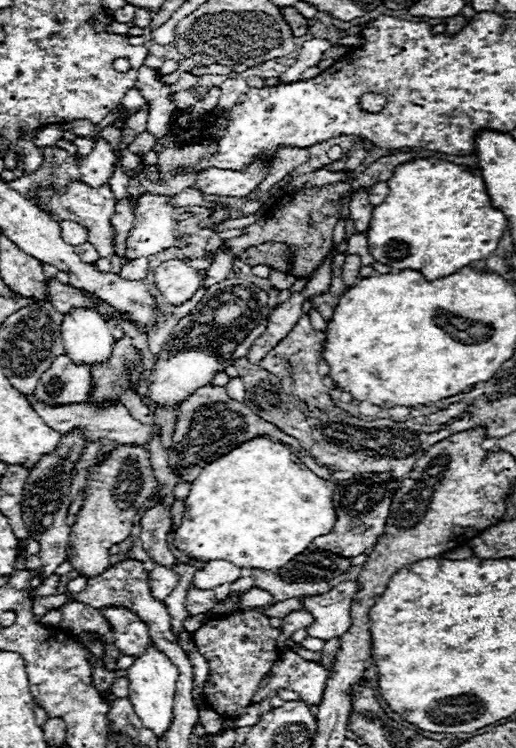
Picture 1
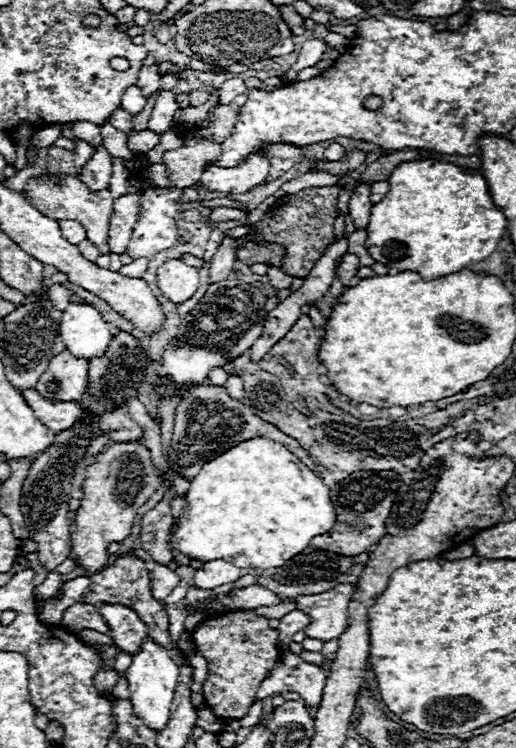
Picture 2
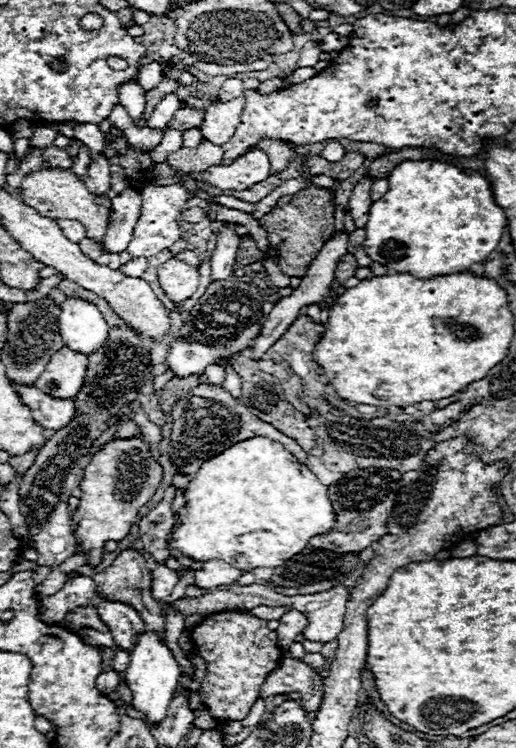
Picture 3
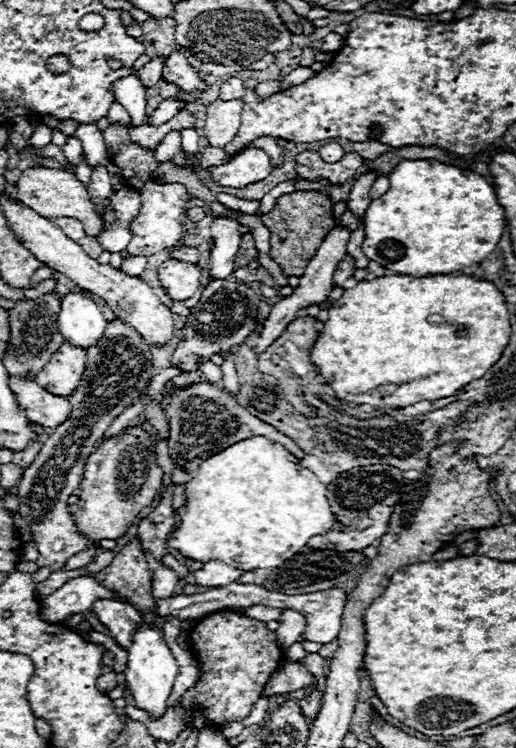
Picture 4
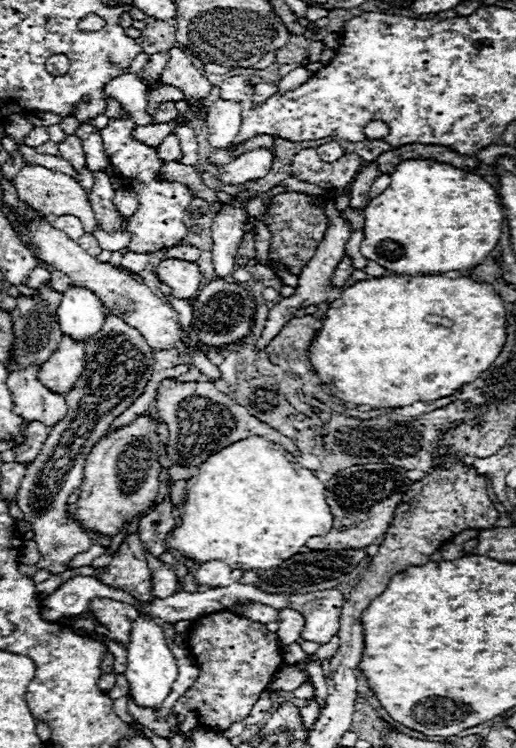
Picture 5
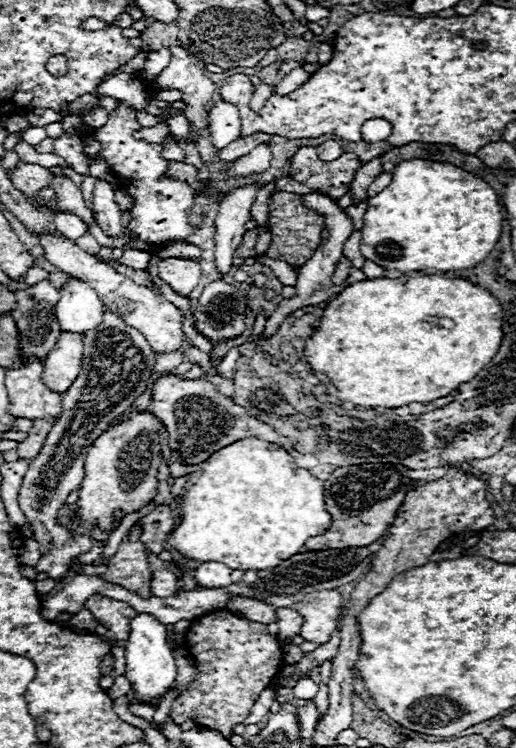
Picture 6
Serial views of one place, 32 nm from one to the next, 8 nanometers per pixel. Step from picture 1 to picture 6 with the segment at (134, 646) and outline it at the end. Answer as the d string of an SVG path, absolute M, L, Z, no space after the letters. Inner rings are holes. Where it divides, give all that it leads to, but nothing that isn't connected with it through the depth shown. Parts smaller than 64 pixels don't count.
M90 596L86 600L86 610L92 612L94 620L100 622L110 630L112 640L126 640L130 634L130 620L134 618L136 610L126 602L112 600L108 596Z

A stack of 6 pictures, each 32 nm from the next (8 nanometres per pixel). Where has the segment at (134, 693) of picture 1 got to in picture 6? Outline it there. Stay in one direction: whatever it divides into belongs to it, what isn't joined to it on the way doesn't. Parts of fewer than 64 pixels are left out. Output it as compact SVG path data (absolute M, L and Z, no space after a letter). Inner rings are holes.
M138 614L130 622L130 636L124 644L126 656L126 678L132 682L140 704L148 702L152 696L166 694L172 682L176 680L176 662L174 654L166 642L166 628L150 614Z

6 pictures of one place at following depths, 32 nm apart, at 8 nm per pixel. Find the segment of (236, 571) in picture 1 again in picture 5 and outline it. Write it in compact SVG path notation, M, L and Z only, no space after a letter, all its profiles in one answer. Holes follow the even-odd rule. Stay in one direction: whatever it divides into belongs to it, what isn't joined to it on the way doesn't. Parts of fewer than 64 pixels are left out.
M212 560L212 562L204 562L200 564L200 568L194 572L194 578L200 586L206 586L206 588L224 588L226 584L234 584L234 582L240 582L242 578L242 570L234 570L218 560Z

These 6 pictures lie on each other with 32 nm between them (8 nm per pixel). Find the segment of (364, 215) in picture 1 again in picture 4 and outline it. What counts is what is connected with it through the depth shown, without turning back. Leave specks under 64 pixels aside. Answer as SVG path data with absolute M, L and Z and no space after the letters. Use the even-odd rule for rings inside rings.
M366 170L354 182L354 186L350 190L350 196L348 196L348 208L354 214L364 216L364 212L366 212L366 208L370 204L370 186L374 184L374 180L376 180L376 172L374 170Z

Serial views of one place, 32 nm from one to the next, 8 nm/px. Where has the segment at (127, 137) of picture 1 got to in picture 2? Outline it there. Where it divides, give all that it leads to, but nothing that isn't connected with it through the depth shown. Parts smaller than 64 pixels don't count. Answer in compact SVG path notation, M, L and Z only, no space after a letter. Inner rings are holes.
M156 95L147 98L147 104L144 107L144 110L142 110L138 116L132 118L132 124L134 124L136 130L144 130L144 128L146 128L146 122L148 122L148 116L150 116L150 112L152 112L155 100Z

